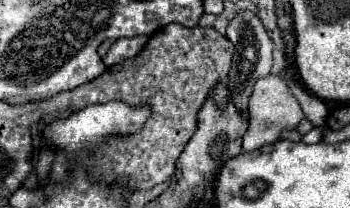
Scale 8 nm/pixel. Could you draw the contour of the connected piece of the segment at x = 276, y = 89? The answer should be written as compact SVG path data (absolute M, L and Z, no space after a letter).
M266 75L256 81L252 97L249 98L248 113L250 125L242 138L242 151L258 151L260 147L278 141L276 135L280 135L282 129L296 129L296 125L304 117L298 101L292 97L278 75Z

